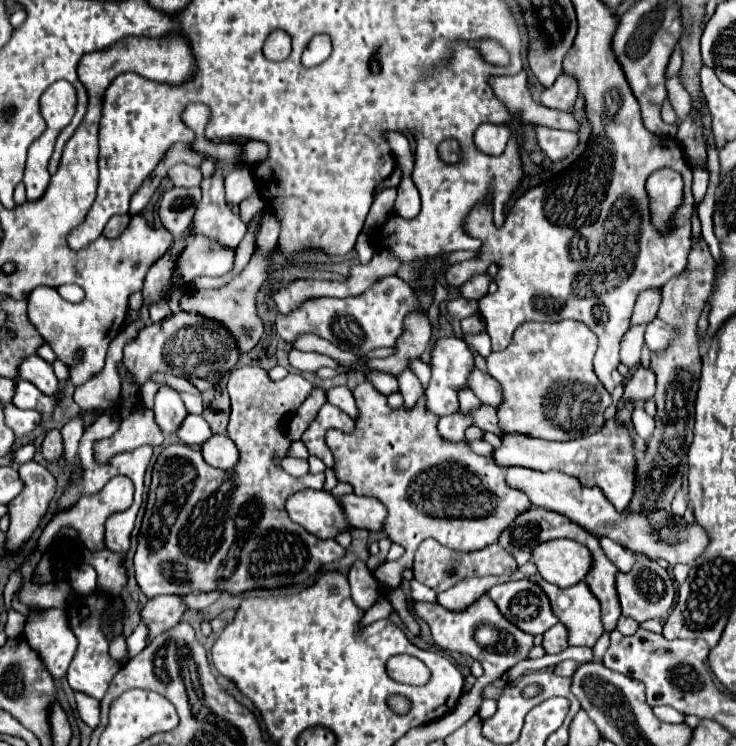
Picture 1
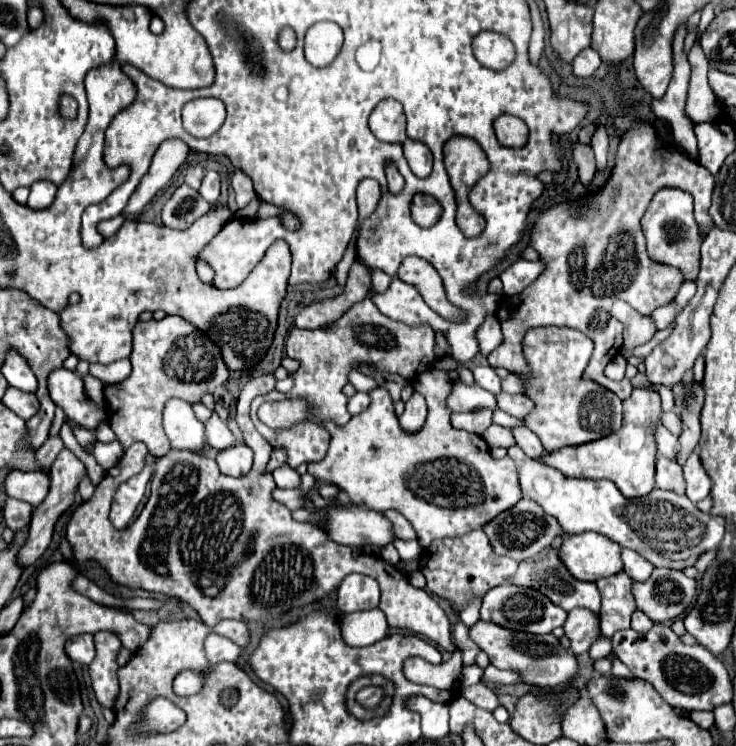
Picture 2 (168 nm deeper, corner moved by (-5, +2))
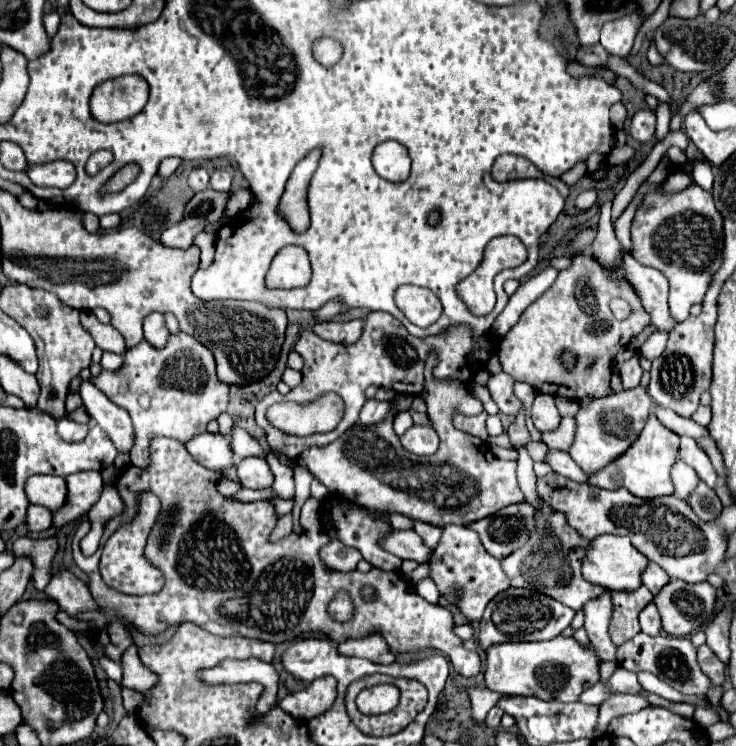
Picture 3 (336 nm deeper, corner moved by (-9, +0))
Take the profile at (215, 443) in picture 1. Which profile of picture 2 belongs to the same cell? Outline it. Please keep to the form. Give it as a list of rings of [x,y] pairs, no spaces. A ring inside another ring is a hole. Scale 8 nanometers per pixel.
[[[237,444],[233,448],[219,452],[217,464],[219,464],[219,470],[227,476],[235,476],[235,478],[245,476],[253,466],[253,450],[245,444]]]

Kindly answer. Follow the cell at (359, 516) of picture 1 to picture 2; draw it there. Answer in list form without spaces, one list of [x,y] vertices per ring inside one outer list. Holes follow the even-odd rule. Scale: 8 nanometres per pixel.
[[[385,512],[385,516],[393,522],[393,530],[397,532],[395,536],[399,536],[401,540],[413,540],[415,538],[415,530],[413,530],[413,526],[399,514],[399,512]]]

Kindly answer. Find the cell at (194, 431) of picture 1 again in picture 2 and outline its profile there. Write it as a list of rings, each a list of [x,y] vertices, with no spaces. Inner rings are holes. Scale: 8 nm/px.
[[[213,412],[213,416],[209,418],[209,422],[205,424],[205,428],[207,428],[205,436],[207,436],[207,440],[209,440],[209,446],[213,446],[213,448],[217,448],[217,450],[225,450],[225,448],[237,444],[235,436],[233,436],[231,430],[227,428],[227,424],[221,422],[215,412]]]

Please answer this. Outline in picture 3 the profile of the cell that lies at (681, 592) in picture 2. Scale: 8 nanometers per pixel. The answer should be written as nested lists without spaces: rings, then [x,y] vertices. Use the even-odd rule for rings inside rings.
[[[671,578],[655,596],[653,604],[657,606],[661,620],[663,620],[663,630],[673,636],[689,636],[695,630],[701,630],[715,612],[715,596],[717,590],[709,582],[697,582],[697,584],[687,584],[683,580]]]

